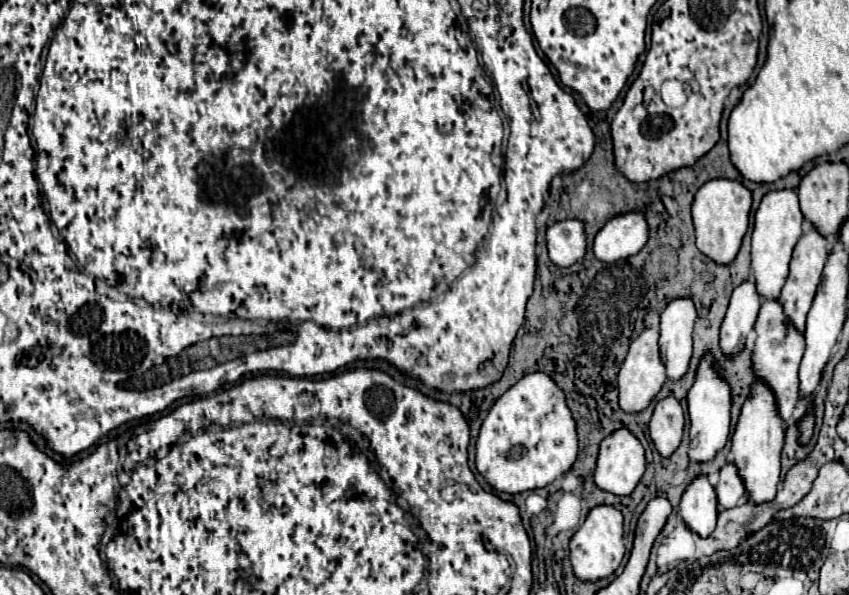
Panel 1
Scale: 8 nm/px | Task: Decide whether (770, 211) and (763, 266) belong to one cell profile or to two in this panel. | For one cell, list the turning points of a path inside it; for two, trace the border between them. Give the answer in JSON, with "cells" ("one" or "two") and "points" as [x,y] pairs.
{"cells":"one","points":[[773,241]]}

